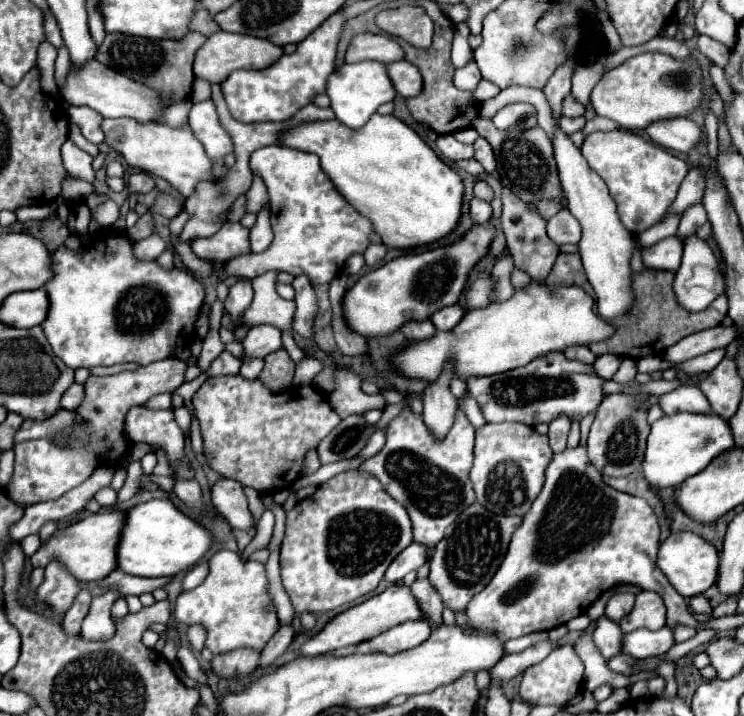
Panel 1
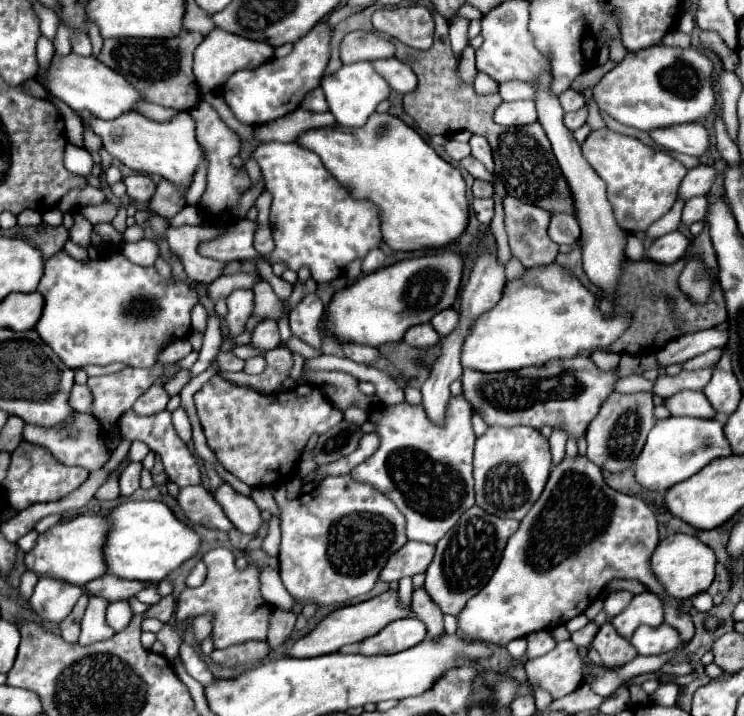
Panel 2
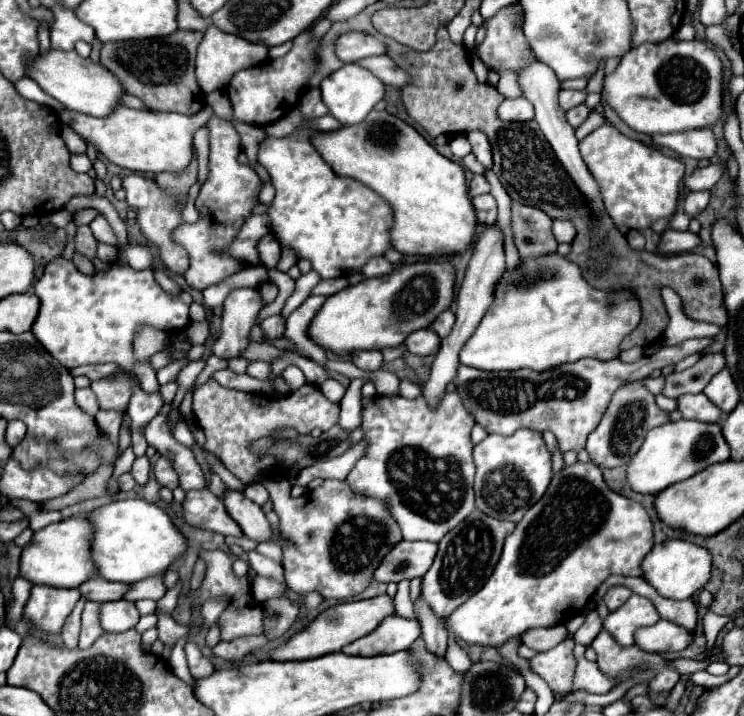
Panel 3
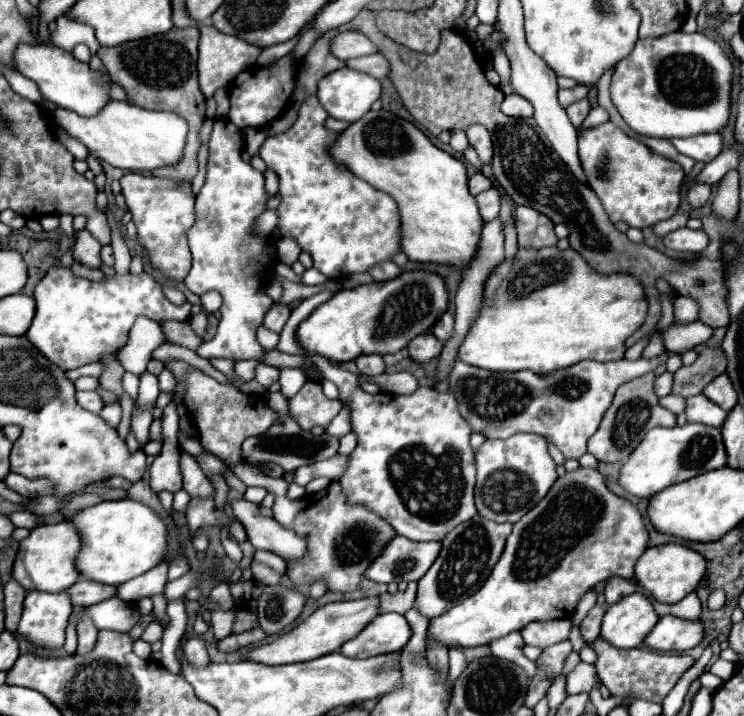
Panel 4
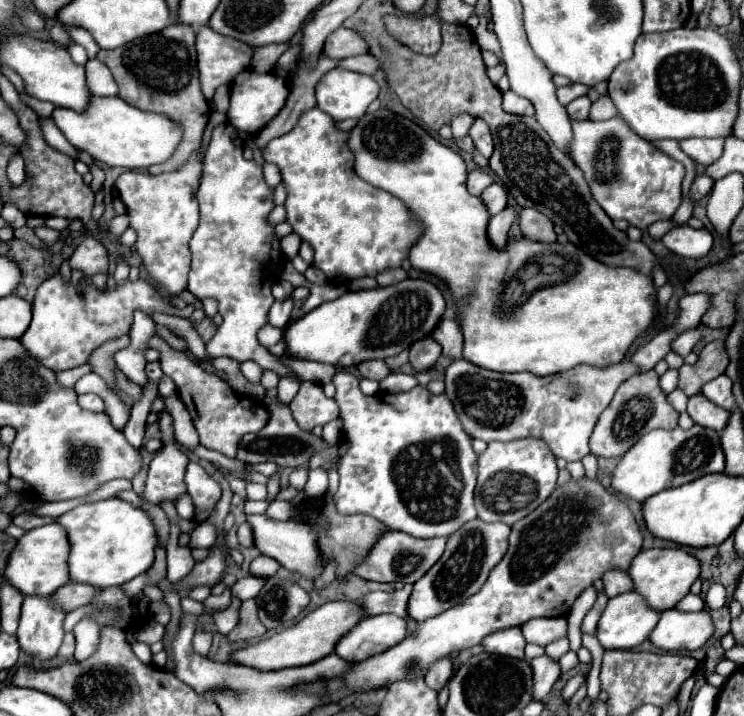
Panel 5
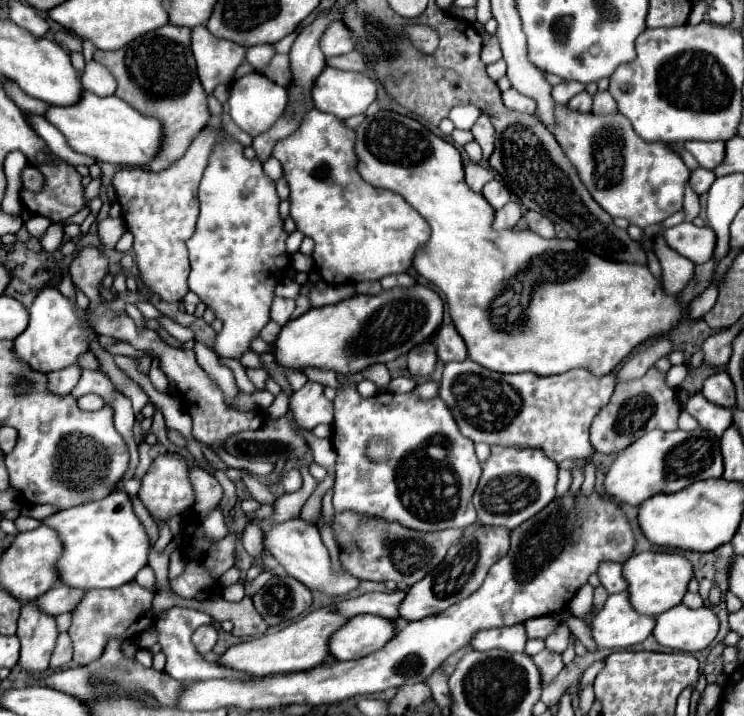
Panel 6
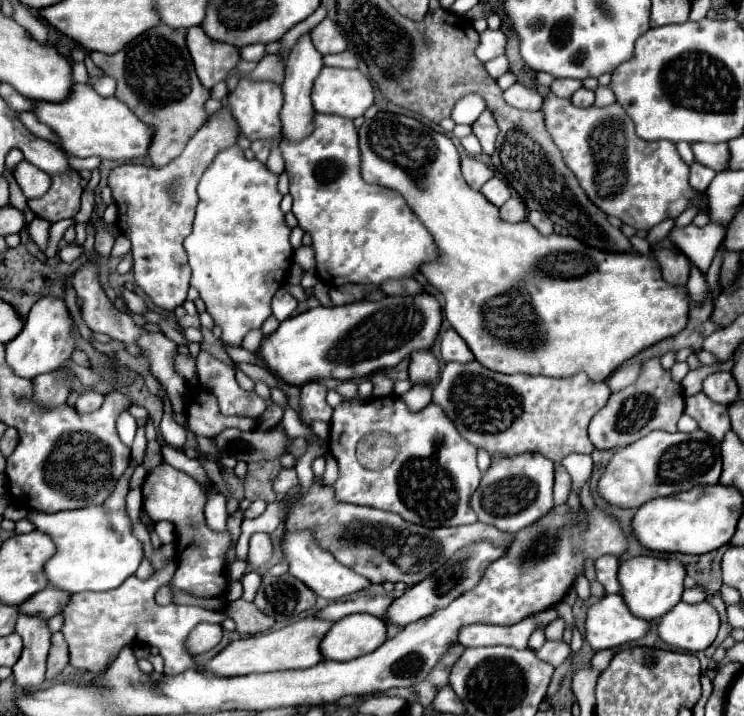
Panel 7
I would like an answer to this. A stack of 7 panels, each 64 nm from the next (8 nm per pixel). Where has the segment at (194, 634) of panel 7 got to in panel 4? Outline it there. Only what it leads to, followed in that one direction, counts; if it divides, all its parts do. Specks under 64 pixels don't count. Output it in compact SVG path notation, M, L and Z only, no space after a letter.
M186 640L184 654L186 654L188 664L192 664L196 668L210 664L210 658L208 658L208 652L206 652L206 646L202 640Z

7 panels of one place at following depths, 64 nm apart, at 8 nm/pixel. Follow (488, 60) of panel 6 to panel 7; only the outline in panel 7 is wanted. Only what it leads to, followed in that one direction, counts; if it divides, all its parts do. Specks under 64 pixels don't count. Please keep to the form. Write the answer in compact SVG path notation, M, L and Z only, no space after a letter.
M484 30L480 34L480 46L476 50L476 56L478 60L482 62L488 62L488 60L494 60L498 56L504 54L504 48L506 48L506 38L500 30Z

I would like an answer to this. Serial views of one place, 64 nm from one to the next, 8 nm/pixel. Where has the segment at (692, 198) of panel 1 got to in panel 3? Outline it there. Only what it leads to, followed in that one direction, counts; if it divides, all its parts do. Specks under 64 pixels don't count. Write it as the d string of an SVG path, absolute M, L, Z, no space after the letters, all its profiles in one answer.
M710 164L704 168L696 168L690 176L684 178L684 186L690 192L698 192L698 190L710 190L722 176L724 166L722 164Z

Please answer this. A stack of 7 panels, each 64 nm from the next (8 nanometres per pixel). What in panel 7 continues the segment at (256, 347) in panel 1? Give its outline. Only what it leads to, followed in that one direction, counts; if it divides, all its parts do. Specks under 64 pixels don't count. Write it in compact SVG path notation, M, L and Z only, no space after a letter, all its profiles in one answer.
M280 288L272 300L272 314L278 322L284 322L286 318L290 318L290 314L296 308L296 300L286 292L286 288Z

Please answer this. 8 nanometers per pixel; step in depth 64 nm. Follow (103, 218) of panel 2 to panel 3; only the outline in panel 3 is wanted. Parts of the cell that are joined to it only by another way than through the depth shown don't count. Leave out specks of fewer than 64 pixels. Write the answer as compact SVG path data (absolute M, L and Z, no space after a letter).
M93 208L82 209L74 214L74 222L76 226L89 225L98 214Z

